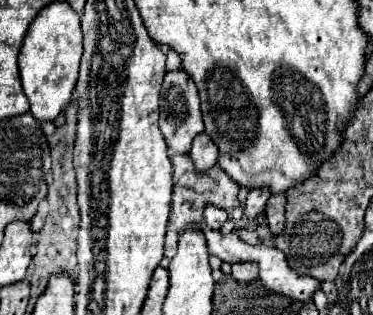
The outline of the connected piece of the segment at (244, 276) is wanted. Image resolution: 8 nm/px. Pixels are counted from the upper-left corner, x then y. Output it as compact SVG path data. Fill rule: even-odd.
M234 263L234 265L232 265L232 277L234 277L238 283L242 283L242 285L258 279L256 263Z

